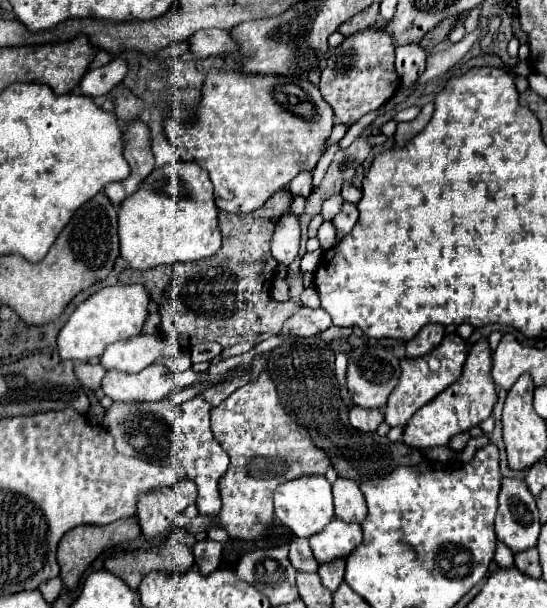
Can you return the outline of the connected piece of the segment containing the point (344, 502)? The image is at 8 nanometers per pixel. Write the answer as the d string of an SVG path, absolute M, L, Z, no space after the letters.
M340 478L332 484L334 492L334 514L346 522L362 522L366 512L364 494L360 494L360 488L354 480Z

